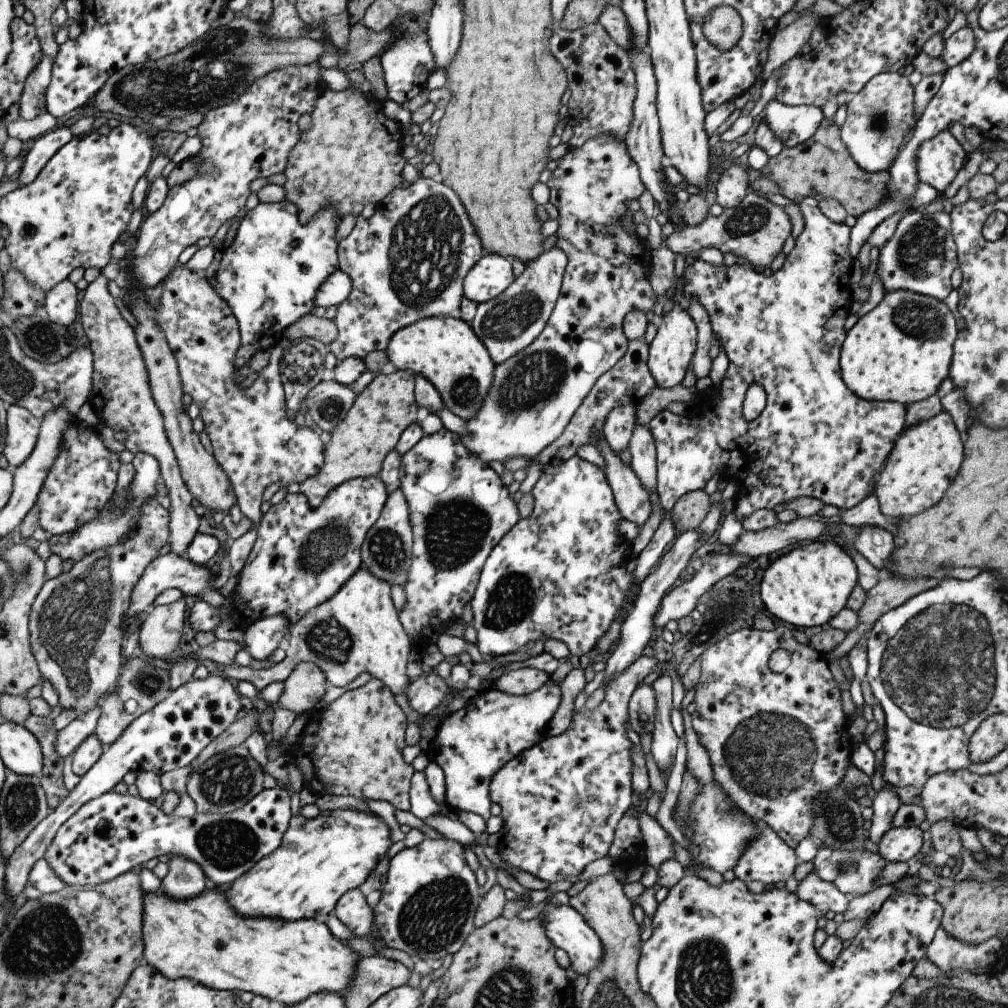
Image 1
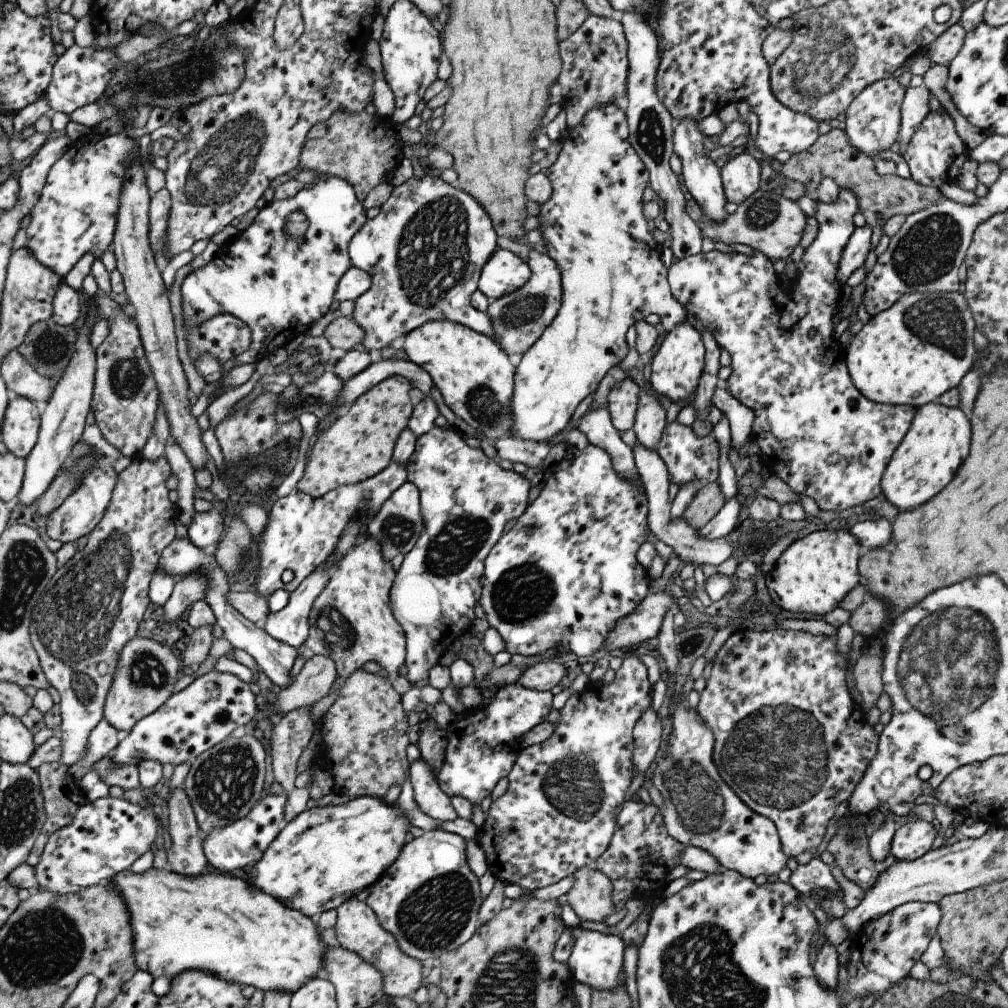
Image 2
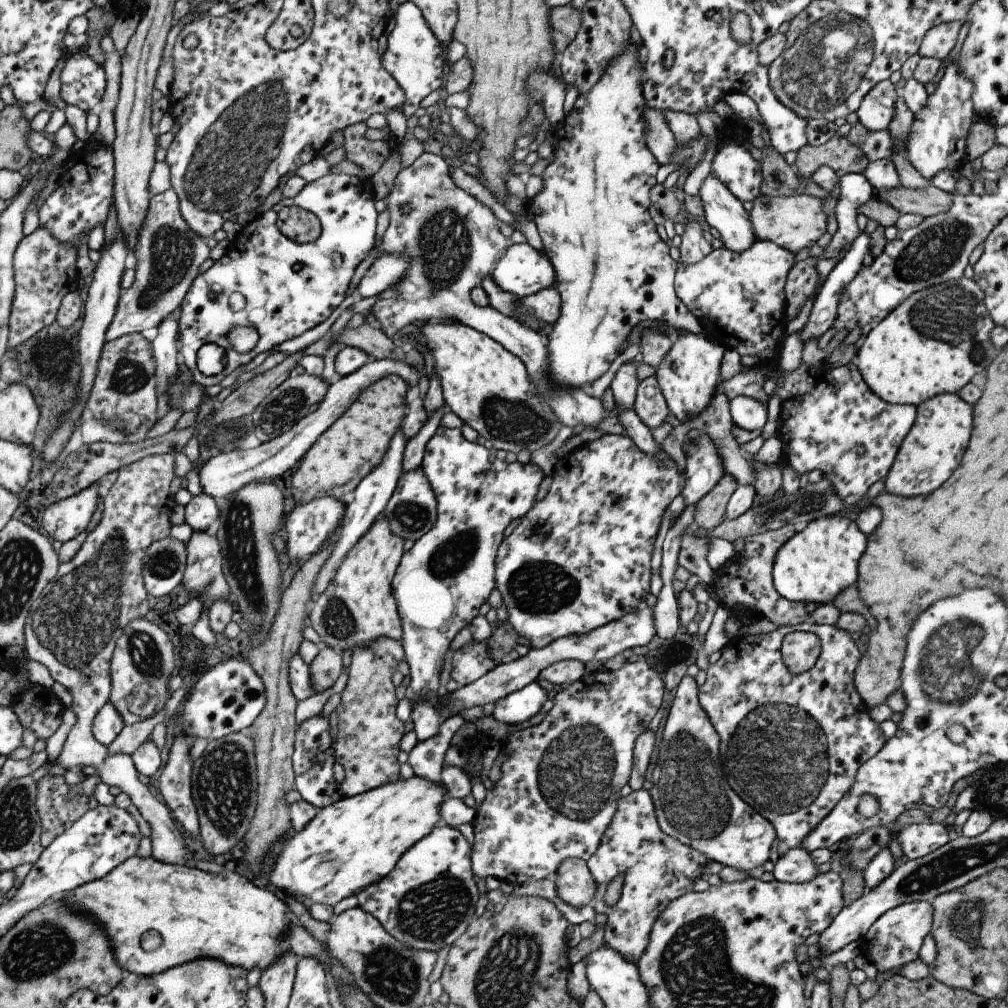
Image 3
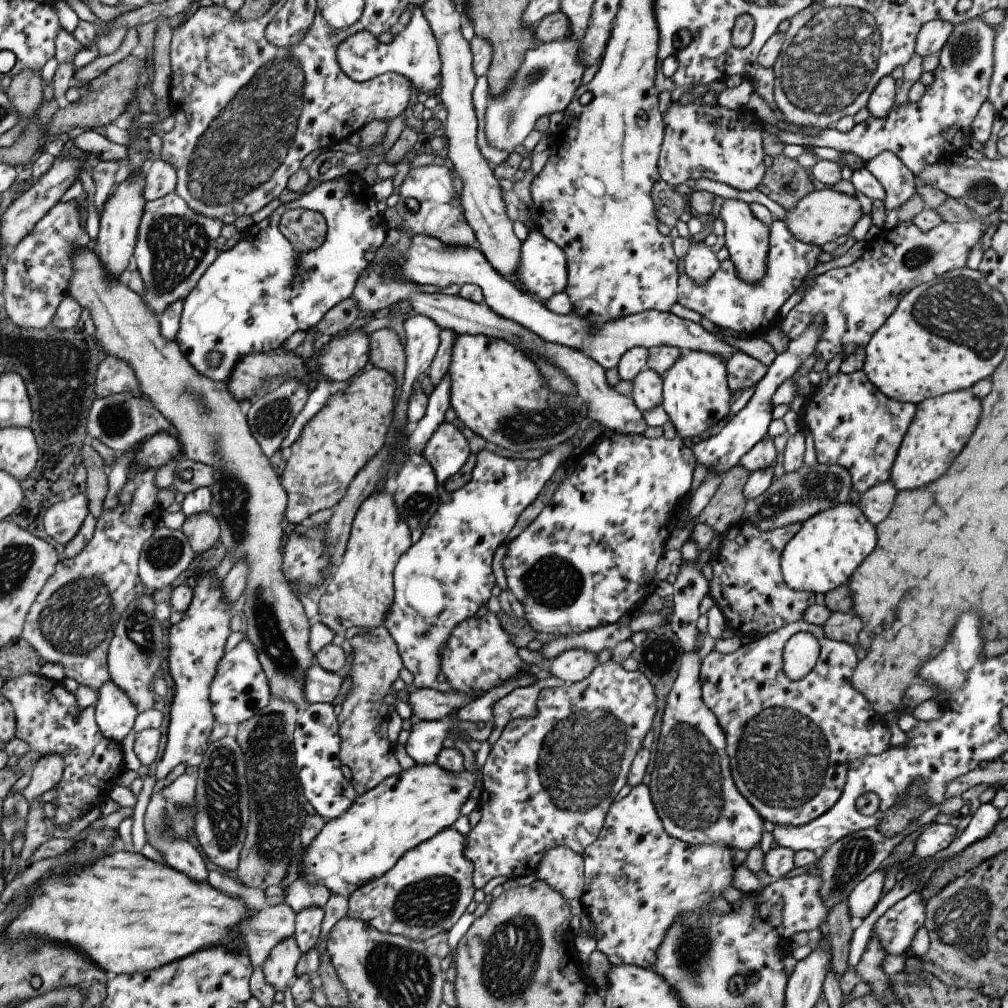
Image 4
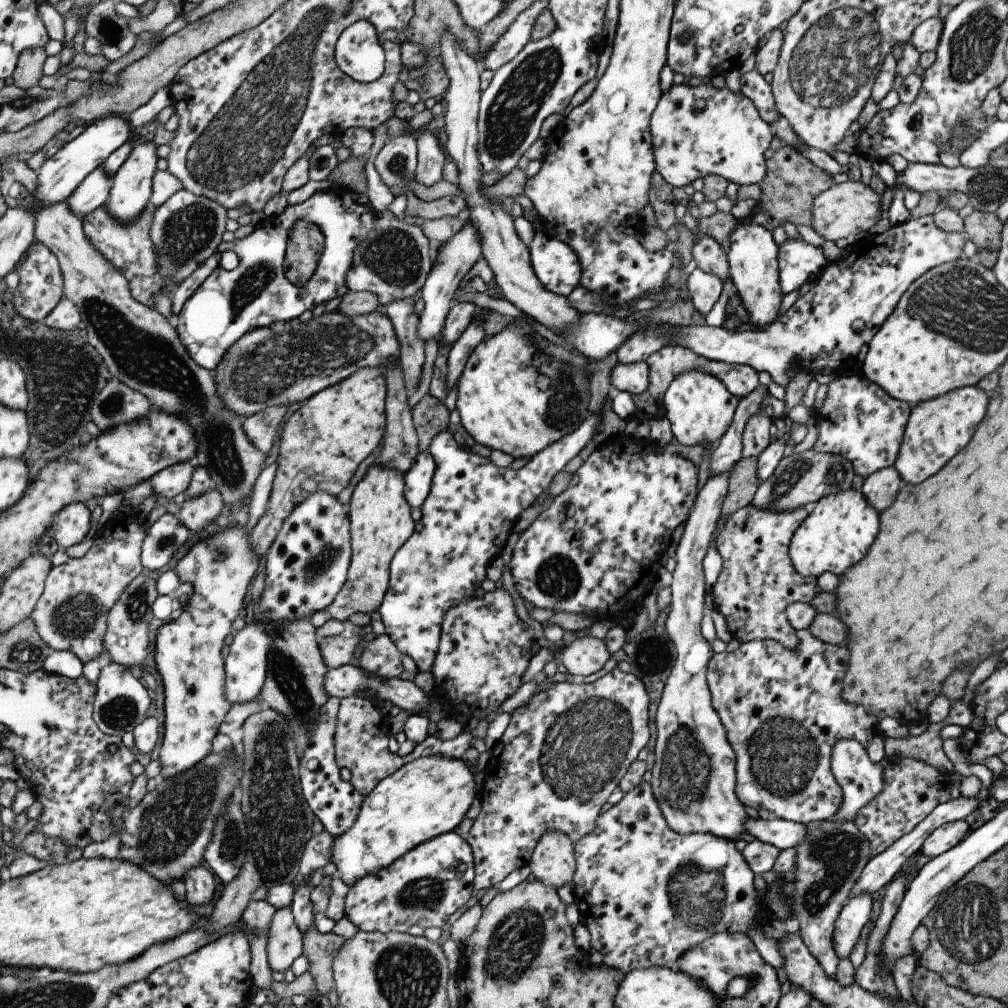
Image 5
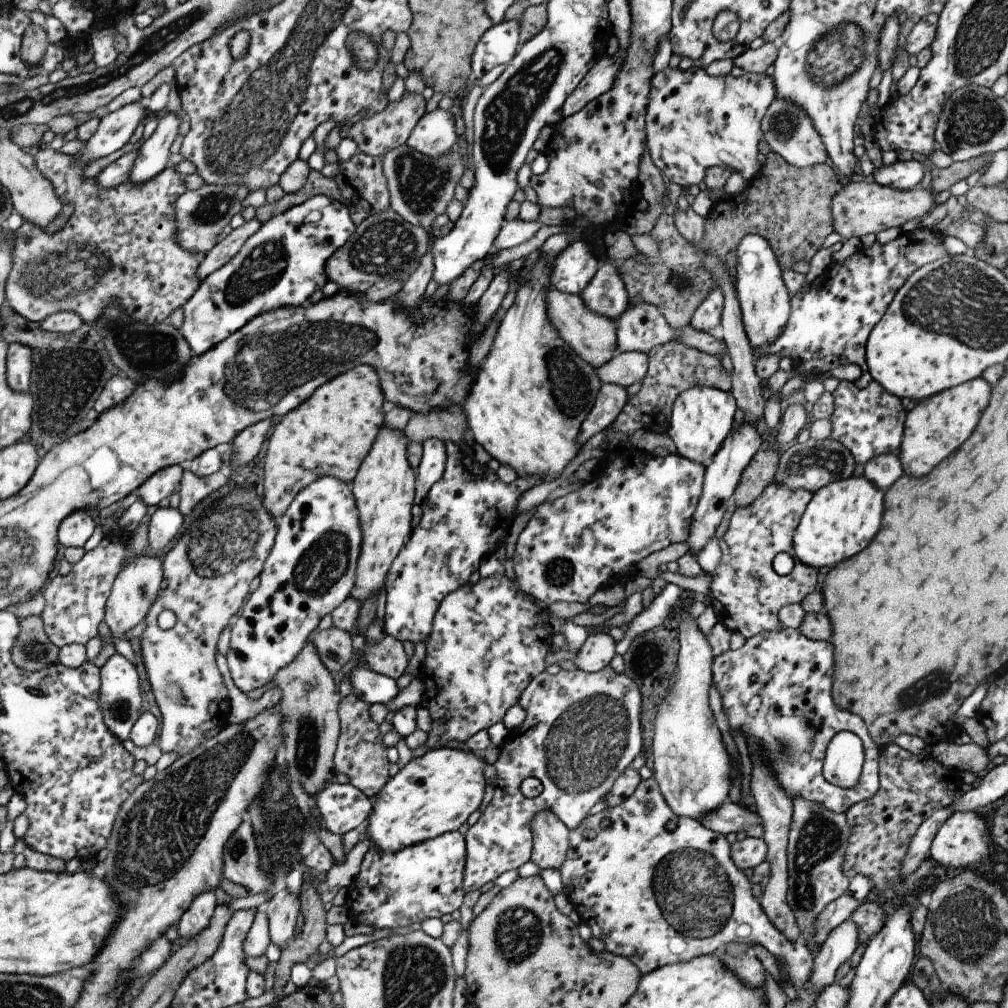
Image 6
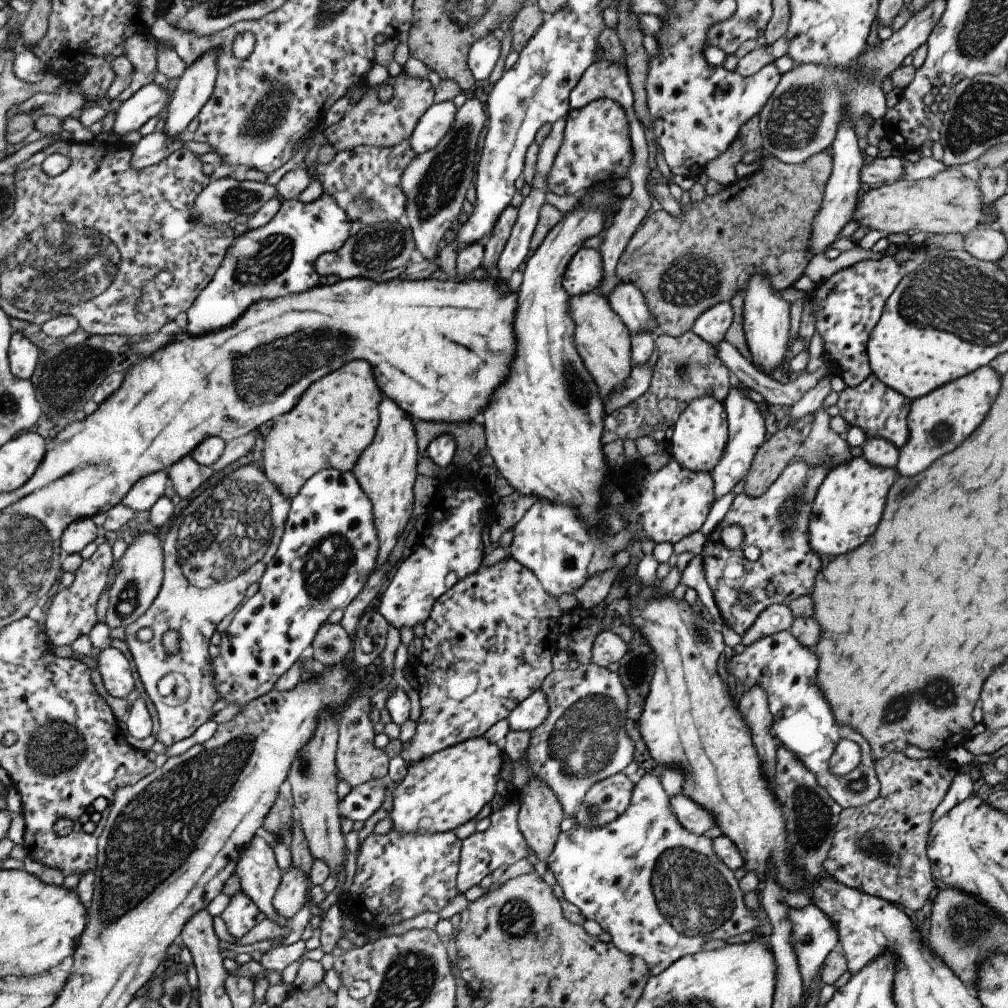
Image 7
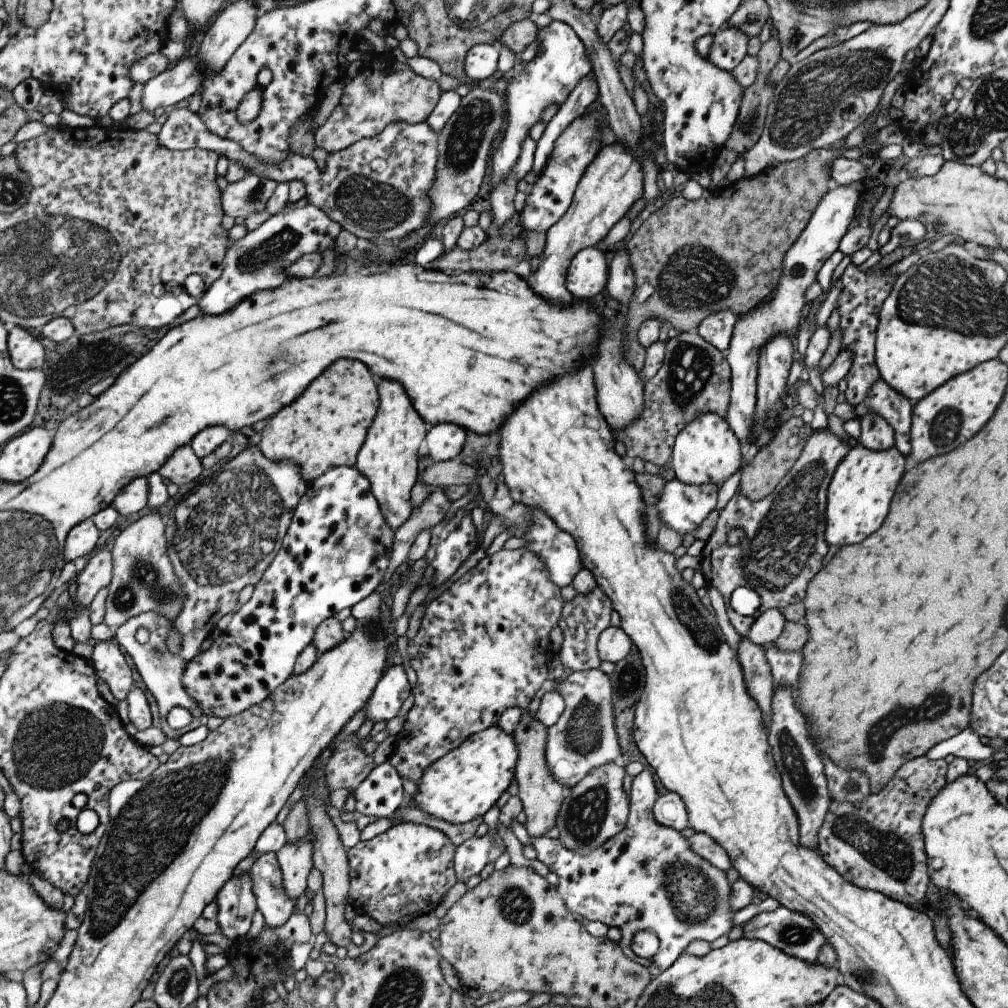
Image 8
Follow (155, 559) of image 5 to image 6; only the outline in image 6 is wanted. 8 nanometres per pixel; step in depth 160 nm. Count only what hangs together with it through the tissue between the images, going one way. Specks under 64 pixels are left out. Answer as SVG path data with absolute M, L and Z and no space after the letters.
M157 507L149 516L148 544L153 550L170 548L179 526L183 522L182 514L171 507Z

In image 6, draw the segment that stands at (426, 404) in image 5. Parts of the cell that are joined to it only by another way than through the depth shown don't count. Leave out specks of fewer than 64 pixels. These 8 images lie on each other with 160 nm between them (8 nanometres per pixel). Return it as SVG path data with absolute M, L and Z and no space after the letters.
M437 408L425 414L414 413L402 432L411 443L421 445L427 439L437 439L464 447L463 432L466 425L463 410L448 412L446 408Z

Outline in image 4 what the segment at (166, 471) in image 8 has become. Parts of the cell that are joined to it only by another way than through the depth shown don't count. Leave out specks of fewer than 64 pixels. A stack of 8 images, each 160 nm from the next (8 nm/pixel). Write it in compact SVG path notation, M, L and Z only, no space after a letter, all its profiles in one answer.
M209 510L184 516L180 530L187 537L194 557L209 550L220 536L217 519Z

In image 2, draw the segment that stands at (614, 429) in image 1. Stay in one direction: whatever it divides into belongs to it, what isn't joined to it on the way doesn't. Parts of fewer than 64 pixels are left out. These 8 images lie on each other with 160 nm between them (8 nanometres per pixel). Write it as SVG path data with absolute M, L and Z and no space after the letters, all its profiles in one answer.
M625 377L610 388L606 398L606 409L616 431L625 432L632 428L639 389L629 377Z

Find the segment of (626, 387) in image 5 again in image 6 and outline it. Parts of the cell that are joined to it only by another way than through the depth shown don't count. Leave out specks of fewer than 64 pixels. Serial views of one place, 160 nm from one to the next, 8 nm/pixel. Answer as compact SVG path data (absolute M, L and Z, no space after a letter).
M641 351L617 352L597 370L601 383L618 384L626 388L642 380L648 365L648 356Z

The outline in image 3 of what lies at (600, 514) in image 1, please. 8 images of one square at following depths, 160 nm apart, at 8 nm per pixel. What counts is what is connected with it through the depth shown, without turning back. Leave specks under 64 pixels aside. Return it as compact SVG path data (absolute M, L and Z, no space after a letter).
M623 433L619 435L606 434L561 456L553 465L551 475L553 480L545 497L540 501L535 501L533 506L520 518L519 524L513 528L511 534L503 537L499 543L494 560L494 588L501 594L502 605L505 606L507 612L506 620L515 629L516 634L529 640L531 643L529 648L538 649L552 640L564 636L585 634L621 618L630 612L630 608L635 610L635 608L643 606L641 597L649 593L654 538L659 530L661 514L684 487L683 472L679 472L673 459L661 449L661 445L658 446L656 453L646 453L639 450L635 443Z

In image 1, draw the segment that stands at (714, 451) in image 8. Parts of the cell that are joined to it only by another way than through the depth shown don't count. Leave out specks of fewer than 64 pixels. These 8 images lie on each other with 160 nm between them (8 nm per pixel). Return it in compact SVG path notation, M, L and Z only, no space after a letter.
M677 304L656 320L656 333L648 345L646 365L657 387L668 389L679 385L696 347L696 326L689 314Z

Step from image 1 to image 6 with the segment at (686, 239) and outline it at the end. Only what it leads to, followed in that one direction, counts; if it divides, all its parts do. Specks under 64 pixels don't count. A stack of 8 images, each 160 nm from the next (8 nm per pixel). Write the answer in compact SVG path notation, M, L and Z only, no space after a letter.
M844 181L840 189L831 197L830 211L834 232L846 241L851 236L862 237L863 235L887 230L887 228L900 228L905 222L913 218L921 218L936 206L934 197L929 187L923 188L920 184L907 190L897 190L875 182Z

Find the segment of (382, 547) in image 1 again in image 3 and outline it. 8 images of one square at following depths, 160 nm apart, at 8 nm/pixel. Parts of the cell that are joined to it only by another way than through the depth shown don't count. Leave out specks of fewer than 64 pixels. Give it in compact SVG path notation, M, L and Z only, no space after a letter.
M420 466L399 475L395 490L385 505L383 517L388 520L391 532L403 540L415 542L432 527L436 519L436 498Z

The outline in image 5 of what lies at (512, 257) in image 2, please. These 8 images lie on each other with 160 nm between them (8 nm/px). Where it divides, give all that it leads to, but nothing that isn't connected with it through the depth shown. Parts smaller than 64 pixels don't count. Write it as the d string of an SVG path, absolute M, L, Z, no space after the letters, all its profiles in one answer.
M535 230L527 248L531 268L543 288L567 296L579 285L582 270L575 251L567 243Z

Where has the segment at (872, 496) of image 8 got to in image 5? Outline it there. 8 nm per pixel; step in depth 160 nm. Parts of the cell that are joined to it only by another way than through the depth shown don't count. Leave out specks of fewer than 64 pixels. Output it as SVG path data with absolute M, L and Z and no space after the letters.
M849 488L821 497L812 504L807 516L791 535L788 544L788 555L793 568L803 577L812 576L817 578L823 572L831 572L831 574L839 577L847 567L853 566L859 558L863 558L863 554L871 546L871 542L875 540L875 534L877 534L877 512L867 502L861 491Z

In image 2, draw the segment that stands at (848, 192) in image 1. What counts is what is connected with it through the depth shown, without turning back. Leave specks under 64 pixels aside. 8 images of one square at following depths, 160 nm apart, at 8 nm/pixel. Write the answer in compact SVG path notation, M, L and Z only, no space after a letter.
M832 128L827 134L819 135L816 141L798 153L793 153L783 164L778 165L779 174L786 181L797 180L805 187L805 194L813 196L818 182L822 178L832 178L841 190L851 190L858 200L859 212L864 216L868 227L883 224L893 215L910 215L943 197L935 187L924 187L911 179L902 179L898 175L878 175L873 168L875 159L857 150L838 128Z

